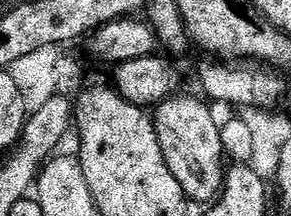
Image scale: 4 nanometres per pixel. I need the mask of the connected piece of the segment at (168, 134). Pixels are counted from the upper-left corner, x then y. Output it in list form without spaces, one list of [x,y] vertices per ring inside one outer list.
[[[174,95],[156,106],[153,118],[164,159],[190,200],[209,199],[224,188],[225,152],[221,141],[220,122],[202,98]]]

